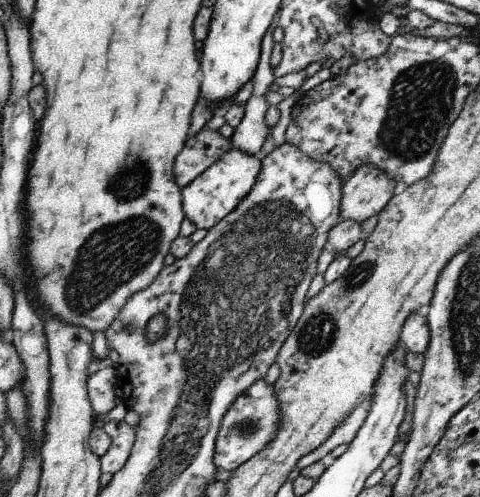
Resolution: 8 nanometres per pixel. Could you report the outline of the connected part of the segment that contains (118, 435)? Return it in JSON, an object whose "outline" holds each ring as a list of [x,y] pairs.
{"outline":[[[110,420],[100,425],[108,436],[111,436],[112,444],[106,454],[101,456],[104,474],[116,474],[128,460],[132,445],[135,441],[134,427],[123,420]]]}

